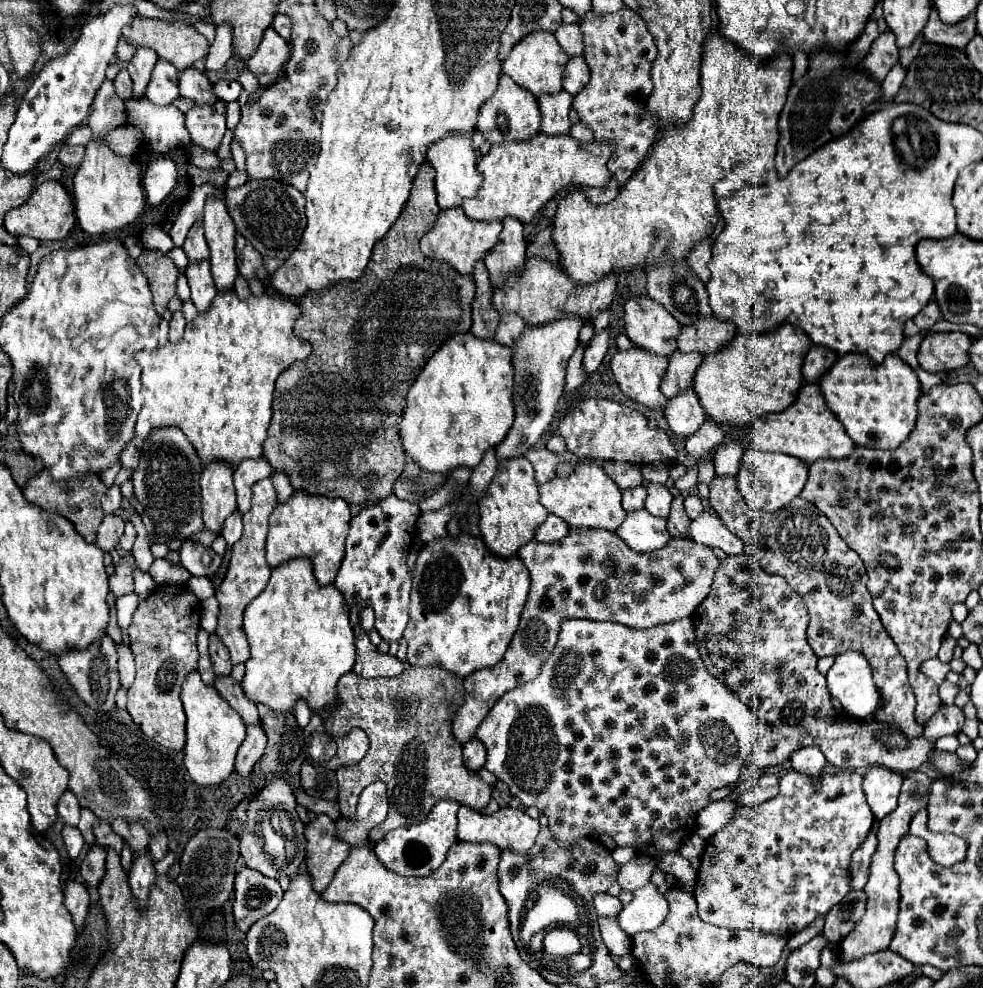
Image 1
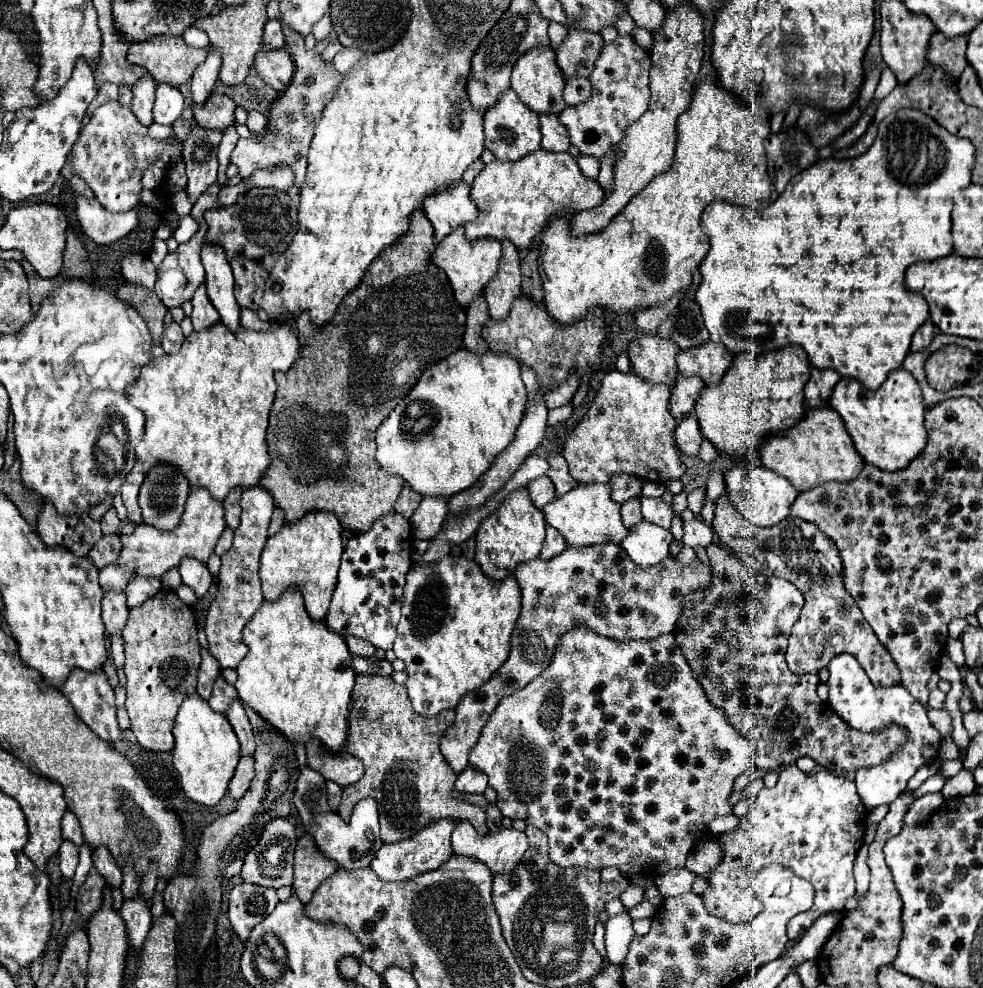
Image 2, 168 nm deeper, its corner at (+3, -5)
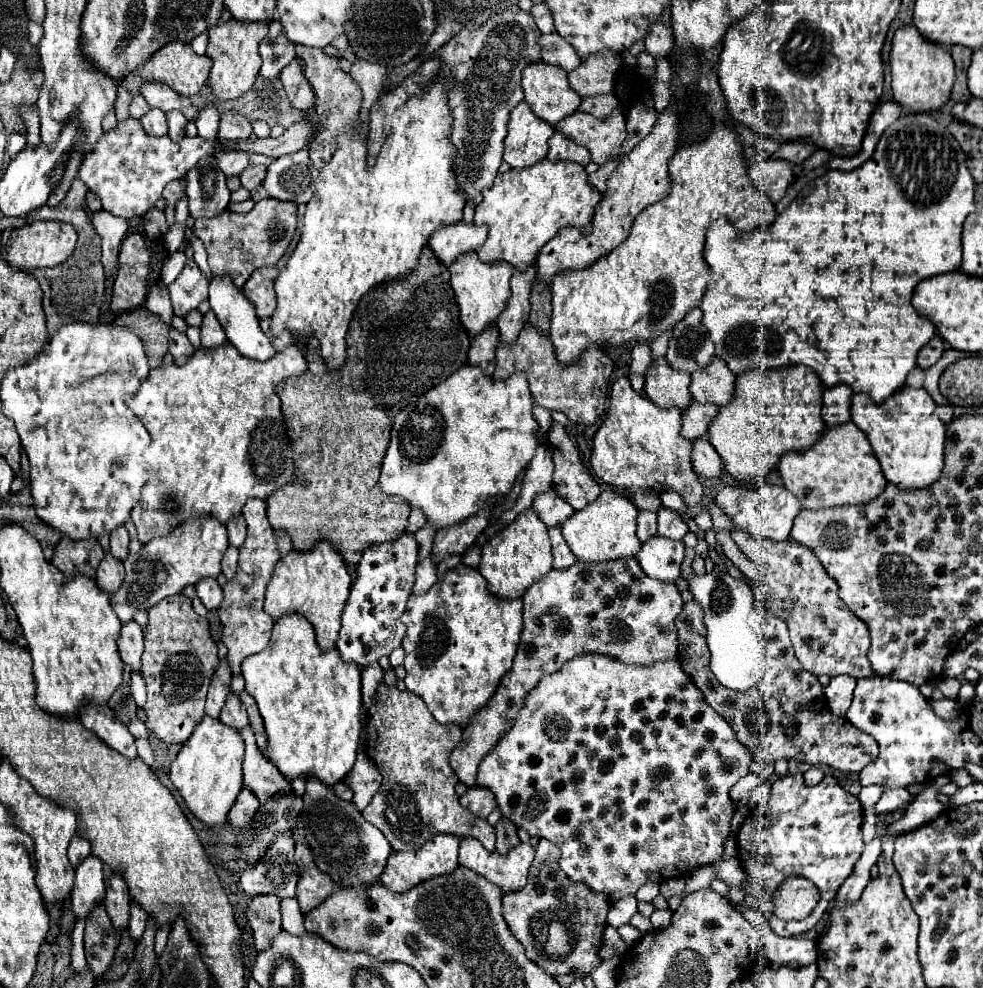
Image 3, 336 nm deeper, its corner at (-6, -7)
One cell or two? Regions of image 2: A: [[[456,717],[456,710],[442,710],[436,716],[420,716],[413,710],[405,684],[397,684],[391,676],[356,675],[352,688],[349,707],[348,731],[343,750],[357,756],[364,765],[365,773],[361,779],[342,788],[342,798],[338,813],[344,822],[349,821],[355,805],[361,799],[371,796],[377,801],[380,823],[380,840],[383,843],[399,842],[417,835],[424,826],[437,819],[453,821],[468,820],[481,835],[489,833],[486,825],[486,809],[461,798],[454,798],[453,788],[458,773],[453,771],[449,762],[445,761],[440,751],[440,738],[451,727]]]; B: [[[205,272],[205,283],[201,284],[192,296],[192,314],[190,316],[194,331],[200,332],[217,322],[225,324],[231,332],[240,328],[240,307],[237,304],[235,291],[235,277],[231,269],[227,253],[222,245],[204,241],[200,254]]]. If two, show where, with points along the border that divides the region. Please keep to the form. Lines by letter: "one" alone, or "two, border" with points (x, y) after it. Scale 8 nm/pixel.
A: one
B: two, border (205, 283), (206, 295), (215, 308), (220, 320)

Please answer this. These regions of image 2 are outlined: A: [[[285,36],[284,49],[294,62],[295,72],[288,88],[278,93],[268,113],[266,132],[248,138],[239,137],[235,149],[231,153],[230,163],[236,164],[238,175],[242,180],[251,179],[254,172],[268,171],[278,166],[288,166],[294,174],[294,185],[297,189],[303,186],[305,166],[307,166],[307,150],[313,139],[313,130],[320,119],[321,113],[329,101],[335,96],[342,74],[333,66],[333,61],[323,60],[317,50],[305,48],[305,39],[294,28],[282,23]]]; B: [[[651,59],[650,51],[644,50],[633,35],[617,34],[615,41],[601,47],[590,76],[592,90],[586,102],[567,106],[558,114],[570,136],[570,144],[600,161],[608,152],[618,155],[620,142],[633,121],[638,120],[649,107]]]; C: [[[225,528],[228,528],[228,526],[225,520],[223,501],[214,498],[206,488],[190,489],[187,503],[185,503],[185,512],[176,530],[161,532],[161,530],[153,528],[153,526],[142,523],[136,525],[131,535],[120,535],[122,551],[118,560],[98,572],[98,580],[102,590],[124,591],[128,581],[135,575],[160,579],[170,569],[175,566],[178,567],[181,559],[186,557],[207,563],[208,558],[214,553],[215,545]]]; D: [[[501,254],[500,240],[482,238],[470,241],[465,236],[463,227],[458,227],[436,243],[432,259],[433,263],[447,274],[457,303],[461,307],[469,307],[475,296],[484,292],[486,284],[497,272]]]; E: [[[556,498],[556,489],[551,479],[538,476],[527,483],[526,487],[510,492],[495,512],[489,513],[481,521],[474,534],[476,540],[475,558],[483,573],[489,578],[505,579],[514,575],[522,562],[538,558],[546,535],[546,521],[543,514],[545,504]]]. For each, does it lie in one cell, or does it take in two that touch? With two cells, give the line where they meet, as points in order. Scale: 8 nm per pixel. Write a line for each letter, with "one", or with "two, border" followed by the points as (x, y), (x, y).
A: one
B: one
C: one
D: one
E: two, border (526, 486), (528, 496), (541, 509)

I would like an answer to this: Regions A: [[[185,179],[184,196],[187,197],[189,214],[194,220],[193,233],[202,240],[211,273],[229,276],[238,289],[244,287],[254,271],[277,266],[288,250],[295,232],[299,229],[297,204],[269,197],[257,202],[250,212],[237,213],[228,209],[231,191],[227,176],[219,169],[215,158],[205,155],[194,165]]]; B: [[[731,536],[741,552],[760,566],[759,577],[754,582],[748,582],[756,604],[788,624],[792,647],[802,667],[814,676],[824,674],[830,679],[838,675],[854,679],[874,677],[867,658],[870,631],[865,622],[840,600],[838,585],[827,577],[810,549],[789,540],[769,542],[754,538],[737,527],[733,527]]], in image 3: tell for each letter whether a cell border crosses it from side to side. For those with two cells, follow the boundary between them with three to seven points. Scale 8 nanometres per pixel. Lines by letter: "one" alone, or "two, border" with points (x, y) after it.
A: two, border (227, 209), (224, 209), (214, 217), (199, 217), (196, 220)
B: one

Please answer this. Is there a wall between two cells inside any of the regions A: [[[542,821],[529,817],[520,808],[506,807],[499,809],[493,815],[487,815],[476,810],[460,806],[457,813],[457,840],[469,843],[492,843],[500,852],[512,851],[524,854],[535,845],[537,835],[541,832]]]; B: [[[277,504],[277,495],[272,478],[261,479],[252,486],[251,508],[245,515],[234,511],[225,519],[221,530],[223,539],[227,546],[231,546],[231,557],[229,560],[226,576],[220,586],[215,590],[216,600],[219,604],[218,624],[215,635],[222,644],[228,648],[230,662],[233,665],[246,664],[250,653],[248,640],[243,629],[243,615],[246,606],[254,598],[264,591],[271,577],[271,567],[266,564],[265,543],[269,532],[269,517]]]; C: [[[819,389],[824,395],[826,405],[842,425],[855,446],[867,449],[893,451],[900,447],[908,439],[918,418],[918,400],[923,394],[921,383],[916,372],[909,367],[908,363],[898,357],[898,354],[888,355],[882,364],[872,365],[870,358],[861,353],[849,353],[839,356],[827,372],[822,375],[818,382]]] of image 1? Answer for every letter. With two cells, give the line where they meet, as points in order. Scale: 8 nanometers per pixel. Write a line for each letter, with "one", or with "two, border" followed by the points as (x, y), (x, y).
A: one
B: two, border (243, 515), (241, 517), (241, 534), (230, 545)
C: one

